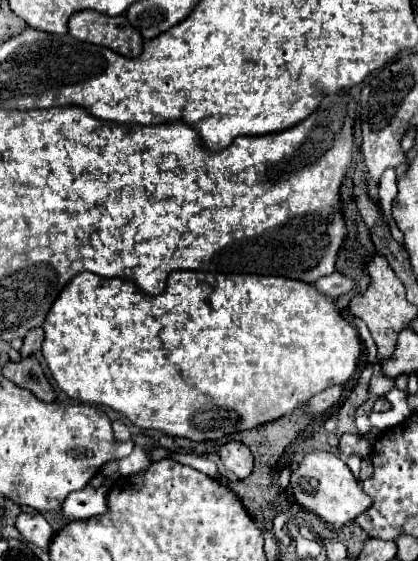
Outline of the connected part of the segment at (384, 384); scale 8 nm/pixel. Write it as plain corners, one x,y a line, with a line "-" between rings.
379,362
373,364
372,381
370,381
370,395
382,397
382,395
386,395
392,387
394,387
394,379
388,377
388,375
384,375
384,371
382,371

